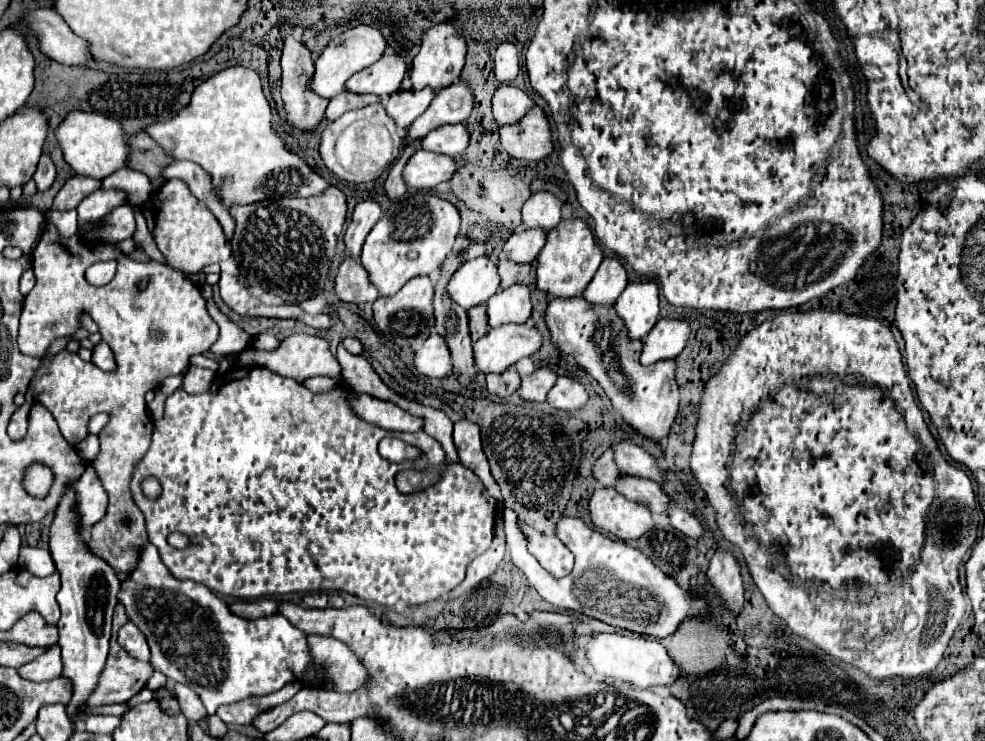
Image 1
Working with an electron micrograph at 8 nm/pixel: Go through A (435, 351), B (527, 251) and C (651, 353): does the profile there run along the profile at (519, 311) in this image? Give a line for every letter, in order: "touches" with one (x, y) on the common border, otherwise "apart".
A: apart
B: apart
C: apart

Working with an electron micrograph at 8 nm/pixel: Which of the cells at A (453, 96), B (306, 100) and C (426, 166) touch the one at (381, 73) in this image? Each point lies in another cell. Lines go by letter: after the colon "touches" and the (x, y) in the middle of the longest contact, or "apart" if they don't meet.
A: apart
B: apart
C: apart

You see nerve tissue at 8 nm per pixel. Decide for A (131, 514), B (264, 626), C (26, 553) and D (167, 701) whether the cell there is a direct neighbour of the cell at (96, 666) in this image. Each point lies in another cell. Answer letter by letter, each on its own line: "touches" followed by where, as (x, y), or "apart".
A: touches (101, 558)
B: touches (118, 591)
C: touches (53, 560)
D: apart

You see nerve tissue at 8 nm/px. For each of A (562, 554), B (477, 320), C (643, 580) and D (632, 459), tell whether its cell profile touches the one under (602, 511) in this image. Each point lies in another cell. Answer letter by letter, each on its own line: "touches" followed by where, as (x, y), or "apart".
A: apart
B: apart
C: touches (607, 534)
D: apart

